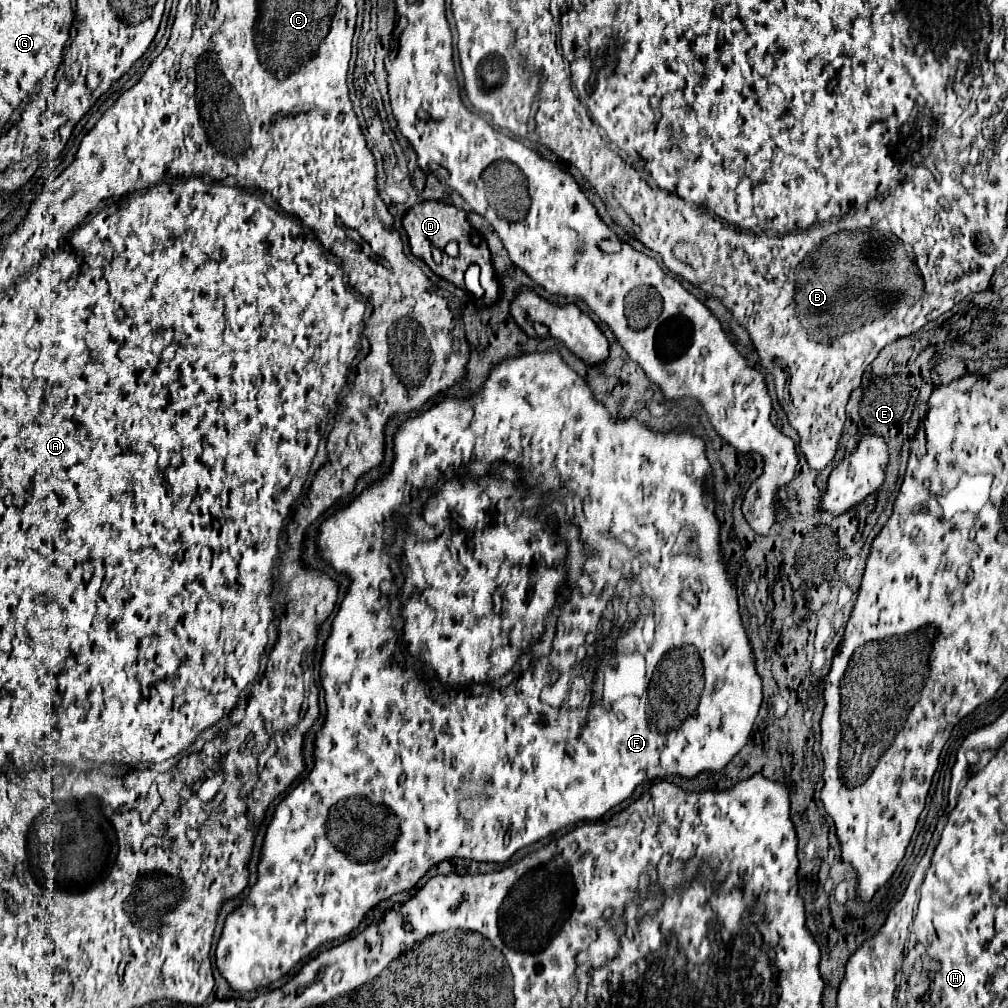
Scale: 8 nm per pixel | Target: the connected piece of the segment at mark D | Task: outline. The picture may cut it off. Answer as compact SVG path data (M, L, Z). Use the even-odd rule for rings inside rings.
M425 201L425 203L417 203L405 217L403 217L403 227L409 235L409 243L411 243L411 253L415 257L419 257L437 277L453 283L455 287L461 287L463 283L463 273L467 271L469 265L477 263L481 267L481 285L485 287L485 307L491 307L499 301L501 297L501 285L497 281L497 273L493 269L491 263L491 253L487 249L487 243L481 241L479 245L471 243L473 237L473 227L467 221L467 215L461 209L455 209L453 205L443 205L437 201ZM457 241L459 245L459 255L457 257L447 257L445 255L445 247L447 243Z

